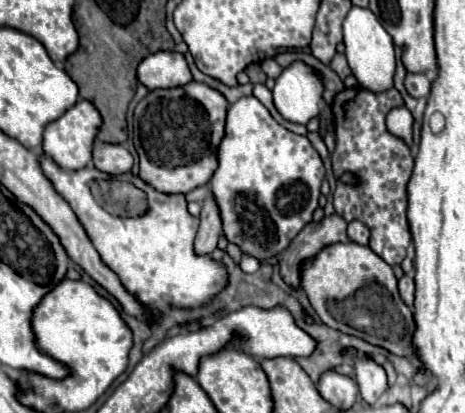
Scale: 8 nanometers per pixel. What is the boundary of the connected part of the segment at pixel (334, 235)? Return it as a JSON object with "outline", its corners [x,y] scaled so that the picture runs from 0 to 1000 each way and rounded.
{"outline":[[[729,521],[695,525],[686,540],[660,540],[622,588],[604,627],[604,666],[626,695],[643,695],[647,627],[665,627],[708,588],[746,588],[746,540]]]}

